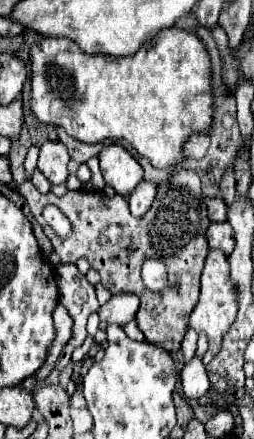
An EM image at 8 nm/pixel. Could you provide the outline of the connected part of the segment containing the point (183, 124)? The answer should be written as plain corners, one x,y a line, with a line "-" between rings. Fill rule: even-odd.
170,27
170,31
162,31
160,35
156,35
156,39
152,43
144,43
144,47
140,47
140,51
136,51
136,55
132,57
110,57
110,55
86,55
74,41
70,39
56,39
56,37
44,37
40,39
36,45
30,47
30,69
32,69
32,91
30,91
30,109
34,113
36,119
40,119
42,123
50,123
50,125
58,125
64,127
68,135
72,135
74,139
82,141
82,143
102,143
106,139
124,139
128,141
142,157
150,159
150,163
158,169
166,169
170,165
178,165
184,155
182,155
182,145
184,141
192,135
192,133
200,133
200,131
208,131
212,125
212,91
210,91
210,59
208,53
202,45
202,41
184,29
178,27

